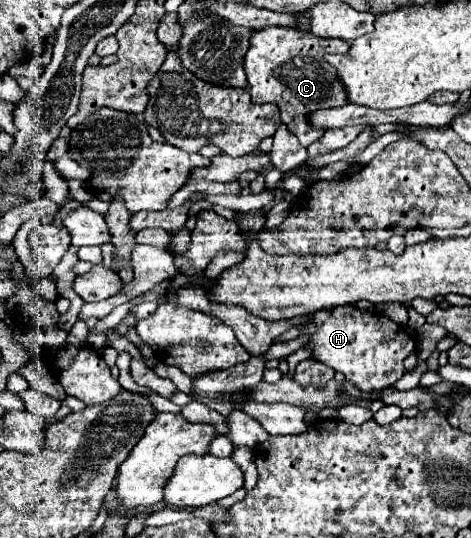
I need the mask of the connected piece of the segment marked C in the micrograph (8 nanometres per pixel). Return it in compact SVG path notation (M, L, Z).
M267 27L253 31L249 39L249 51L245 55L245 73L247 73L247 91L251 95L253 103L275 103L281 111L281 121L289 127L293 135L301 141L303 147L311 145L321 137L321 129L313 129L307 123L307 113L313 109L325 109L325 107L337 107L345 105L345 91L341 89L341 83L337 81L335 69L325 61L325 53L345 53L349 49L349 43L337 41L337 39L323 39L313 33L297 33L293 27Z

